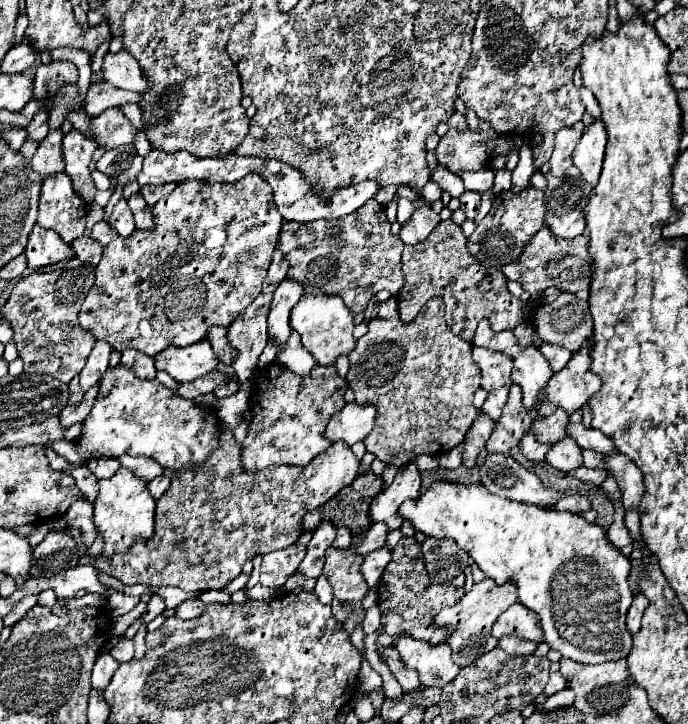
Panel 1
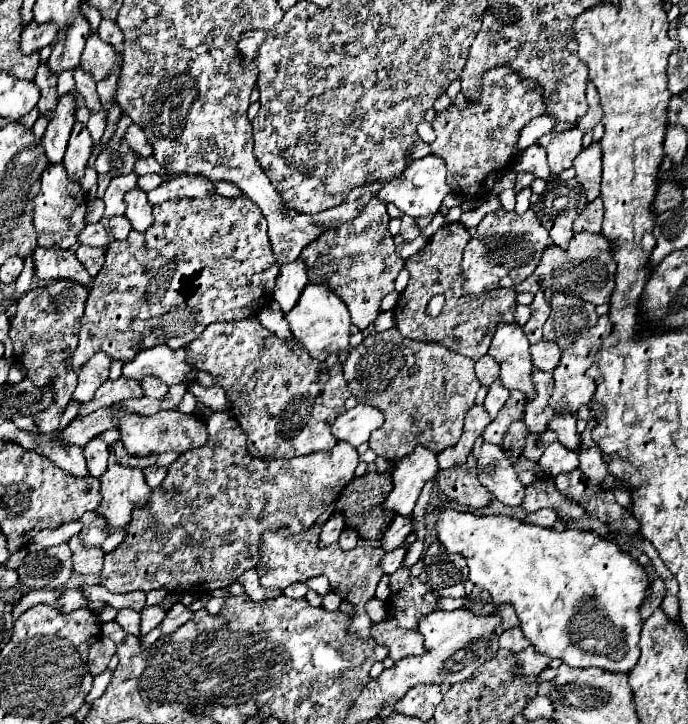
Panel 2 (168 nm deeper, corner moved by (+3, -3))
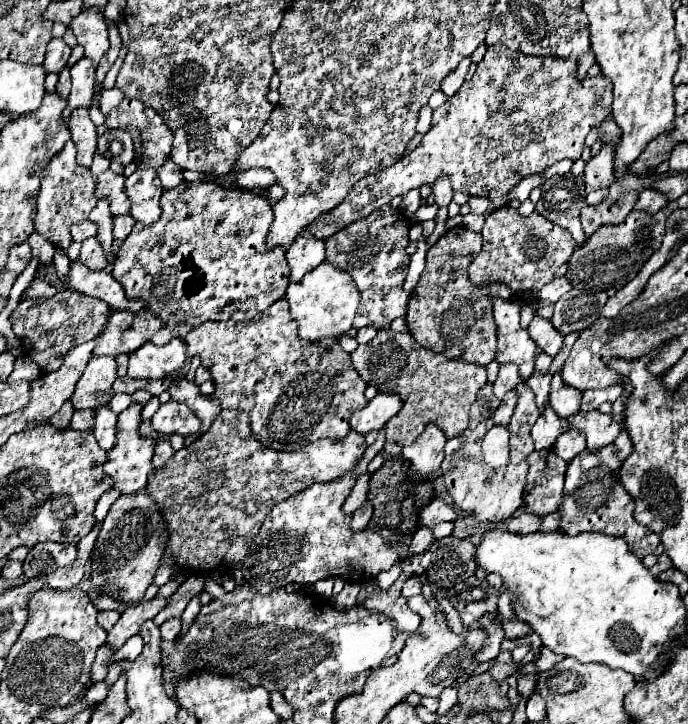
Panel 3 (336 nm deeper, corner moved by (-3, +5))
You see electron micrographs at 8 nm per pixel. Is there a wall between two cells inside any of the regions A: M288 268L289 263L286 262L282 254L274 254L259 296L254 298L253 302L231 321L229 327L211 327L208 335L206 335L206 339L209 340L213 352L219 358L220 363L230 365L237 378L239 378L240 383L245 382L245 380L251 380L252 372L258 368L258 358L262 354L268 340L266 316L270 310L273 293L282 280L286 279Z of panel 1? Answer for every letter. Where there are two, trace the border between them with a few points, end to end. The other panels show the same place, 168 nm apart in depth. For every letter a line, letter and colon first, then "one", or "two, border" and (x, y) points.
A: two, border (226, 327), (225, 338), (233, 350), (230, 364)

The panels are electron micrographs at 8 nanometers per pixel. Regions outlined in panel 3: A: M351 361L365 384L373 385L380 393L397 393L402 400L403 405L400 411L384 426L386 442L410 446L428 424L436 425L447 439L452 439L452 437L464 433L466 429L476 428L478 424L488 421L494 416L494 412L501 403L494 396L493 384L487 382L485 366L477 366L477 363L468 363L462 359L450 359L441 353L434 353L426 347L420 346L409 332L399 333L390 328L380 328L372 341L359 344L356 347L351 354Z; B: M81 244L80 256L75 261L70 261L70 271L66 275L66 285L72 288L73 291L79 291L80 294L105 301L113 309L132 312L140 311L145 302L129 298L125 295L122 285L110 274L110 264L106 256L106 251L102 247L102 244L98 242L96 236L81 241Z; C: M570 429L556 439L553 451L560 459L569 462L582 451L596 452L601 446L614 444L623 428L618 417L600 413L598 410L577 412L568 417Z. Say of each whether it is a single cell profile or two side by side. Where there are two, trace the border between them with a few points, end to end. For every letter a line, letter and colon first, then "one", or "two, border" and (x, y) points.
A: two, border (486, 381), (476, 393), (475, 399), (468, 411), (469, 427)
B: two, border (77, 260), (92, 269), (109, 268)
C: two, border (570, 426), (576, 428), (584, 435), (587, 449)

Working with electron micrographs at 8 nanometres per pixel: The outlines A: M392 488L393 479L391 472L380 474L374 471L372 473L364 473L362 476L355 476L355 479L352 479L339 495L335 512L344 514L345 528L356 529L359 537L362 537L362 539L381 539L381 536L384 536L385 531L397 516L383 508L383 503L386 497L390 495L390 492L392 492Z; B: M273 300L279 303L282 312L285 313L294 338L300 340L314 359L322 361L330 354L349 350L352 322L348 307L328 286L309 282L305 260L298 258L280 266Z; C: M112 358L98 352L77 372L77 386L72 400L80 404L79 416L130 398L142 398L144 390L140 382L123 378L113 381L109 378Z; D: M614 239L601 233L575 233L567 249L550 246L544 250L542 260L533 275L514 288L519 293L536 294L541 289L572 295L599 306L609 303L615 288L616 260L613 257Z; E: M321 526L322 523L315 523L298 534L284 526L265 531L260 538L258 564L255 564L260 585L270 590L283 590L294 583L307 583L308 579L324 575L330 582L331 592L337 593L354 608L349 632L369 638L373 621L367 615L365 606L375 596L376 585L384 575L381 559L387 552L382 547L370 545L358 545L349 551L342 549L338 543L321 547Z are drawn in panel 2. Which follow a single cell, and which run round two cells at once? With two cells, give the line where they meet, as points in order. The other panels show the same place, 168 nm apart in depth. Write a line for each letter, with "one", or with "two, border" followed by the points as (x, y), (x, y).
A: one
B: two, border (308, 281), (297, 301), (287, 313)
C: two, border (108, 377), (96, 389), (93, 397), (87, 402), (80, 404)
D: one
E: one

